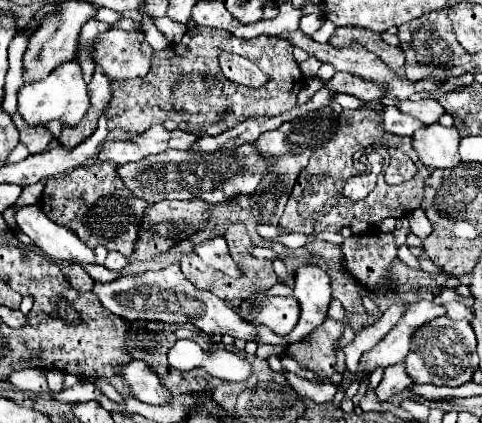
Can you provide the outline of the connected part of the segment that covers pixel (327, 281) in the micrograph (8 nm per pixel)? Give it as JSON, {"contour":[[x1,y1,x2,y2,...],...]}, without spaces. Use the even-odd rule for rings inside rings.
{"contour":[[299,266,295,274,295,296,301,304,301,318,297,326,287,334,278,336,266,326,257,326,260,344,293,344,309,338,309,334,321,326,327,318,331,302,331,278,319,266]]}

